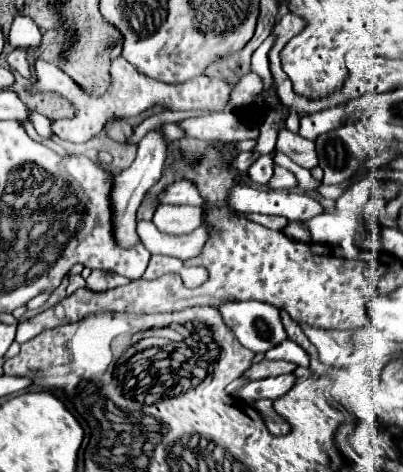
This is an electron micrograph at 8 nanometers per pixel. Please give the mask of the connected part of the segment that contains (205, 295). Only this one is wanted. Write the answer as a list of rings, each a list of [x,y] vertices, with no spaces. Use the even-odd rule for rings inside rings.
[[[220,143],[220,151],[210,149],[206,159],[200,165],[186,165],[176,161],[180,173],[194,181],[196,189],[204,199],[208,199],[210,209],[206,211],[206,223],[214,227],[212,239],[204,245],[204,251],[190,259],[192,265],[206,267],[208,281],[200,287],[188,289],[178,273],[162,275],[156,281],[130,281],[124,287],[116,287],[112,291],[94,293],[88,289],[78,289],[74,295],[60,301],[54,311],[52,307],[38,313],[32,319],[20,321],[18,325],[18,343],[30,341],[46,329],[54,329],[58,325],[74,323],[84,319],[86,315],[100,311],[122,311],[122,313],[172,313],[182,311],[194,305],[212,305],[220,307],[220,303],[228,301],[264,301],[278,309],[290,313],[294,321],[308,321],[316,327],[328,329],[360,329],[368,325],[366,303],[372,295],[378,295],[380,277],[372,271],[372,265],[362,259],[342,259],[334,257],[328,245],[298,243],[288,239],[282,231],[266,229],[246,217],[228,215],[228,211],[220,211],[220,191],[224,187],[234,185],[234,175],[222,169],[220,159],[230,165],[230,161],[238,155],[236,143],[224,145]]]

